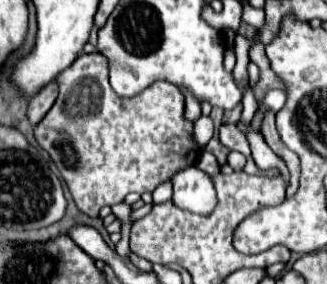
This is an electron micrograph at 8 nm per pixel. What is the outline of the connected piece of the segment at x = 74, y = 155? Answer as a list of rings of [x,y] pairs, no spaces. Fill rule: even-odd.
[[[101,53],[79,55],[73,65],[57,77],[59,97],[41,123],[35,125],[37,143],[51,155],[75,199],[75,205],[89,217],[97,217],[103,205],[111,207],[121,203],[131,191],[151,193],[161,183],[171,181],[175,173],[195,165],[203,149],[193,137],[193,123],[183,117],[185,103],[175,85],[169,85],[169,81],[155,81],[137,97],[119,97],[111,89],[107,73],[107,61]],[[85,105],[89,105],[87,111],[83,111]]]

